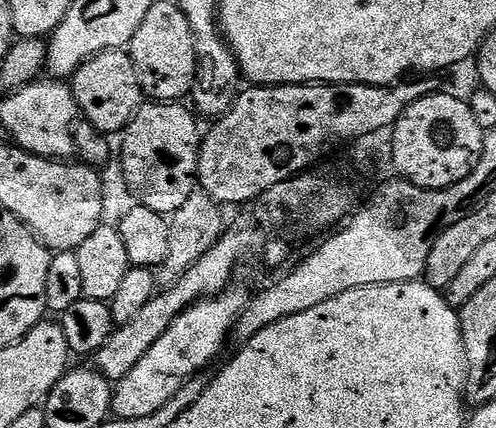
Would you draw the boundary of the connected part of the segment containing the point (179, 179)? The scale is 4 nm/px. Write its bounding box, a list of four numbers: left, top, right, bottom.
[121,102,202,218]

